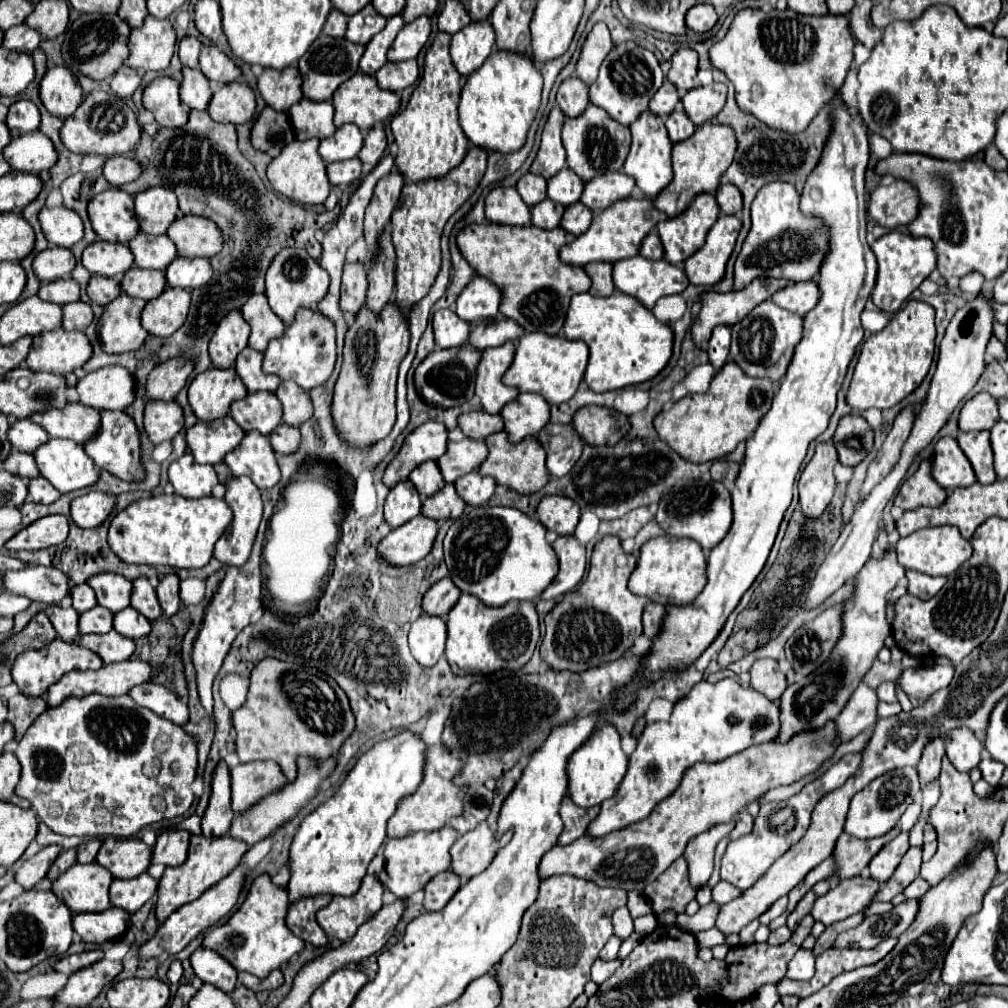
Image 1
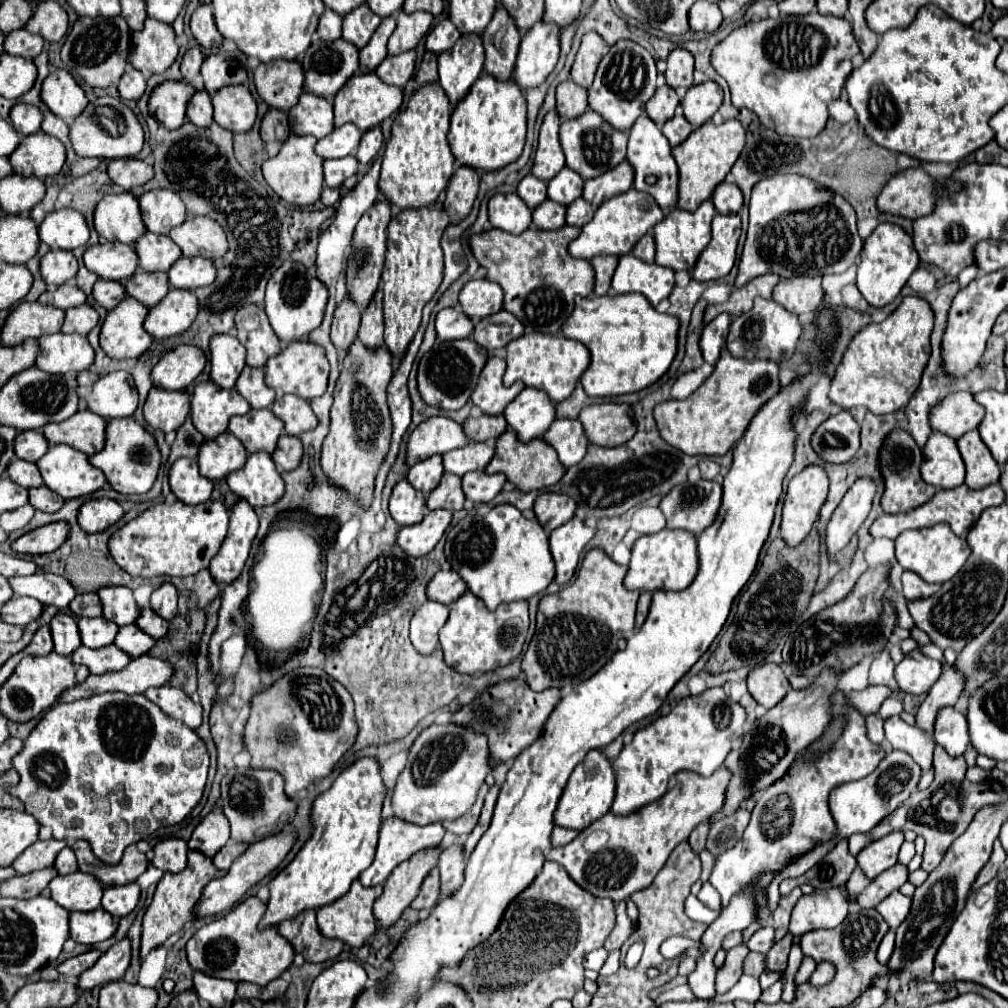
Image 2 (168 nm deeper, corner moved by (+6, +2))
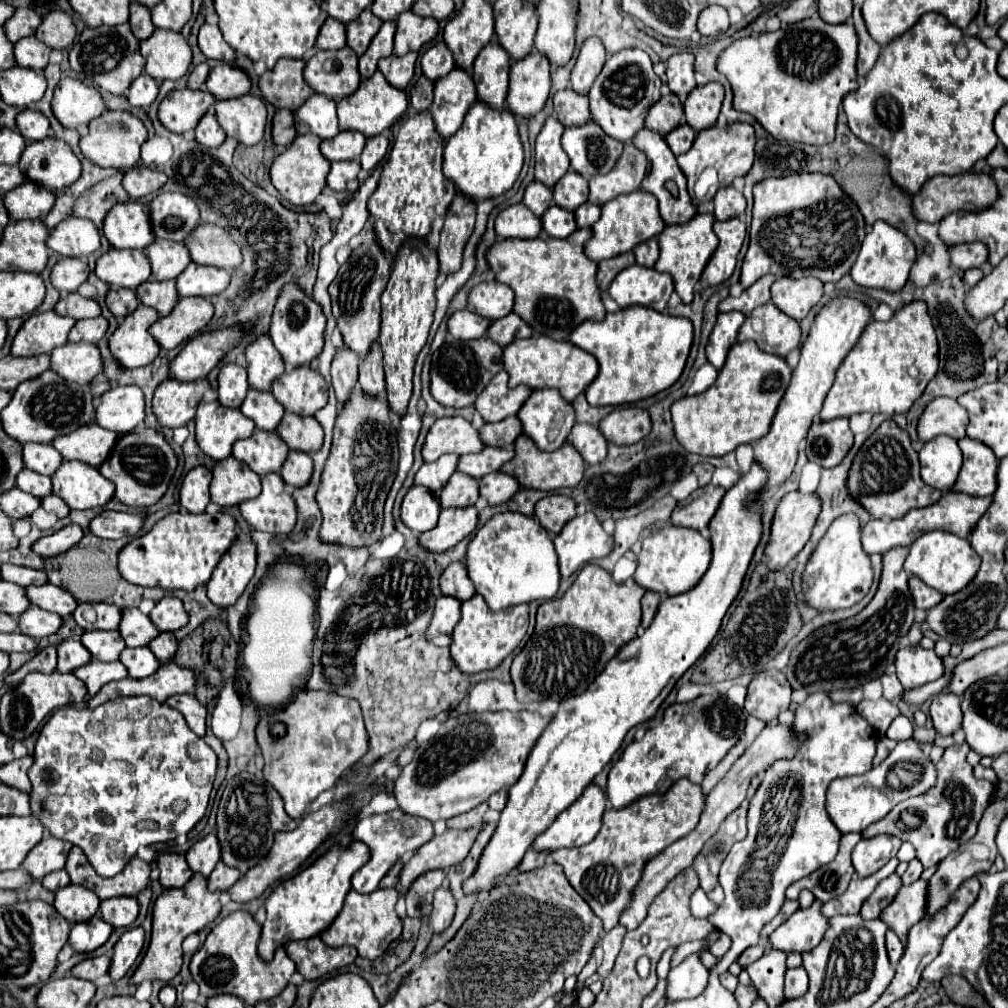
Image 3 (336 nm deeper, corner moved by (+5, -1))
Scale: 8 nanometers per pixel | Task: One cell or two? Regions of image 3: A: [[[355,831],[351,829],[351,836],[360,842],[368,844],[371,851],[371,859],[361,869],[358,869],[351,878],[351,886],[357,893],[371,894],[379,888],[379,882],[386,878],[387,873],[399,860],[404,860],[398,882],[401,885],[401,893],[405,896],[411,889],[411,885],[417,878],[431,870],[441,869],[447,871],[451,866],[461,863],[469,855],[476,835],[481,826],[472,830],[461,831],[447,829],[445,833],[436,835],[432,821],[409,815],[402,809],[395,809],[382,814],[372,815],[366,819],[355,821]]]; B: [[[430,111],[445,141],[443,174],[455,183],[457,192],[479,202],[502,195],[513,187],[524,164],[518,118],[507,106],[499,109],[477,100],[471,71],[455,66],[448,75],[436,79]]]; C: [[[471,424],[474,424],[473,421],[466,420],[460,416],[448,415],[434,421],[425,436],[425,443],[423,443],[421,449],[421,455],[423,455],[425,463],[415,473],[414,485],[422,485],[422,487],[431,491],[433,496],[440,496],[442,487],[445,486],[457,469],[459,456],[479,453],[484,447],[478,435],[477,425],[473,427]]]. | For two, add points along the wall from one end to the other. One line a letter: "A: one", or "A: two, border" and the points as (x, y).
A: two, border (436, 836), (419, 848), (403, 859)
B: two, border (476, 99), (466, 111), (460, 126), (444, 140)
C: two, border (458, 456), (454, 453), (446, 453), (431, 462), (425, 462)

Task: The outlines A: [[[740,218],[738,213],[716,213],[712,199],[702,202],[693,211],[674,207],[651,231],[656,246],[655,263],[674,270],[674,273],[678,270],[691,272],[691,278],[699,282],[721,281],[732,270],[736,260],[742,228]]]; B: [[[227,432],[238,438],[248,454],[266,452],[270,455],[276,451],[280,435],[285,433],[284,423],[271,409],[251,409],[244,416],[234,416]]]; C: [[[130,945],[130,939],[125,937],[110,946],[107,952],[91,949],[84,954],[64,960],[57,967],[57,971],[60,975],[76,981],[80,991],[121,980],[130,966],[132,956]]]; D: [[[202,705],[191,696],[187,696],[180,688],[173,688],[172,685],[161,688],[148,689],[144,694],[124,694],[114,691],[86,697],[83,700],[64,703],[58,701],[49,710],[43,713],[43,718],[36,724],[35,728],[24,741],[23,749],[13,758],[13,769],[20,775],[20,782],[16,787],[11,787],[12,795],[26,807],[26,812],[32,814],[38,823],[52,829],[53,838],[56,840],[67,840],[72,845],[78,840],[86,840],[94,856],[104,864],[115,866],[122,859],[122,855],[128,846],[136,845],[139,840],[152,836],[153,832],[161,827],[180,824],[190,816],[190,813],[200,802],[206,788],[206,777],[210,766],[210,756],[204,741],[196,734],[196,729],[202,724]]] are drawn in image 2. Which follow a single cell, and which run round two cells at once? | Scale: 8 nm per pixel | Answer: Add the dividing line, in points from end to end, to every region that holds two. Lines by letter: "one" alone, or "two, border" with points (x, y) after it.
A: two, border (716, 213), (710, 224), (710, 239), (699, 254), (691, 271)
B: one
C: two, border (103, 953), (89, 968), (76, 980)
D: two, border (143, 695), (153, 701), (167, 715), (182, 721), (194, 731)

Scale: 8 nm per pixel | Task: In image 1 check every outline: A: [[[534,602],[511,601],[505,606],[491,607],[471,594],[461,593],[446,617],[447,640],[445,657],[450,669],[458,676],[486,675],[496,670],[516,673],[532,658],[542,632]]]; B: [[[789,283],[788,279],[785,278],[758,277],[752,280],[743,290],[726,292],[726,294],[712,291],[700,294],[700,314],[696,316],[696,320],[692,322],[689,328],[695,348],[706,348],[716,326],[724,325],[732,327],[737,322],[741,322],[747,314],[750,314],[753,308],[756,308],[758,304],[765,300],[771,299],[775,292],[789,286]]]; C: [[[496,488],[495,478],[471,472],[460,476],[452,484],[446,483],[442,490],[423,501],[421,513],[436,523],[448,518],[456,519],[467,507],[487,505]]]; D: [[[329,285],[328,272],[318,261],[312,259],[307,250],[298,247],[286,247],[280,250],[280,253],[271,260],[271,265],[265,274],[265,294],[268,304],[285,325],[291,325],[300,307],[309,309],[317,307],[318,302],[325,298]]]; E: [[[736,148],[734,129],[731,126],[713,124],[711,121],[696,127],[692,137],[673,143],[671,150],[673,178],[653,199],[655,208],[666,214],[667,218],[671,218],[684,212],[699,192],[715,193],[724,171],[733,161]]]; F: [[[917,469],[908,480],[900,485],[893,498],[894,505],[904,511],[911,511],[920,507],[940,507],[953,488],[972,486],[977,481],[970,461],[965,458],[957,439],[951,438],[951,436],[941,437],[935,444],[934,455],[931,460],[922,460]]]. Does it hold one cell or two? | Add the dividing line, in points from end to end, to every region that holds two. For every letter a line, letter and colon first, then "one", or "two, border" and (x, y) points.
A: one
B: one
C: two, border (454, 483), (455, 491), (467, 506)
D: one
E: one
F: two, border (930, 460), (931, 475), (948, 491)

